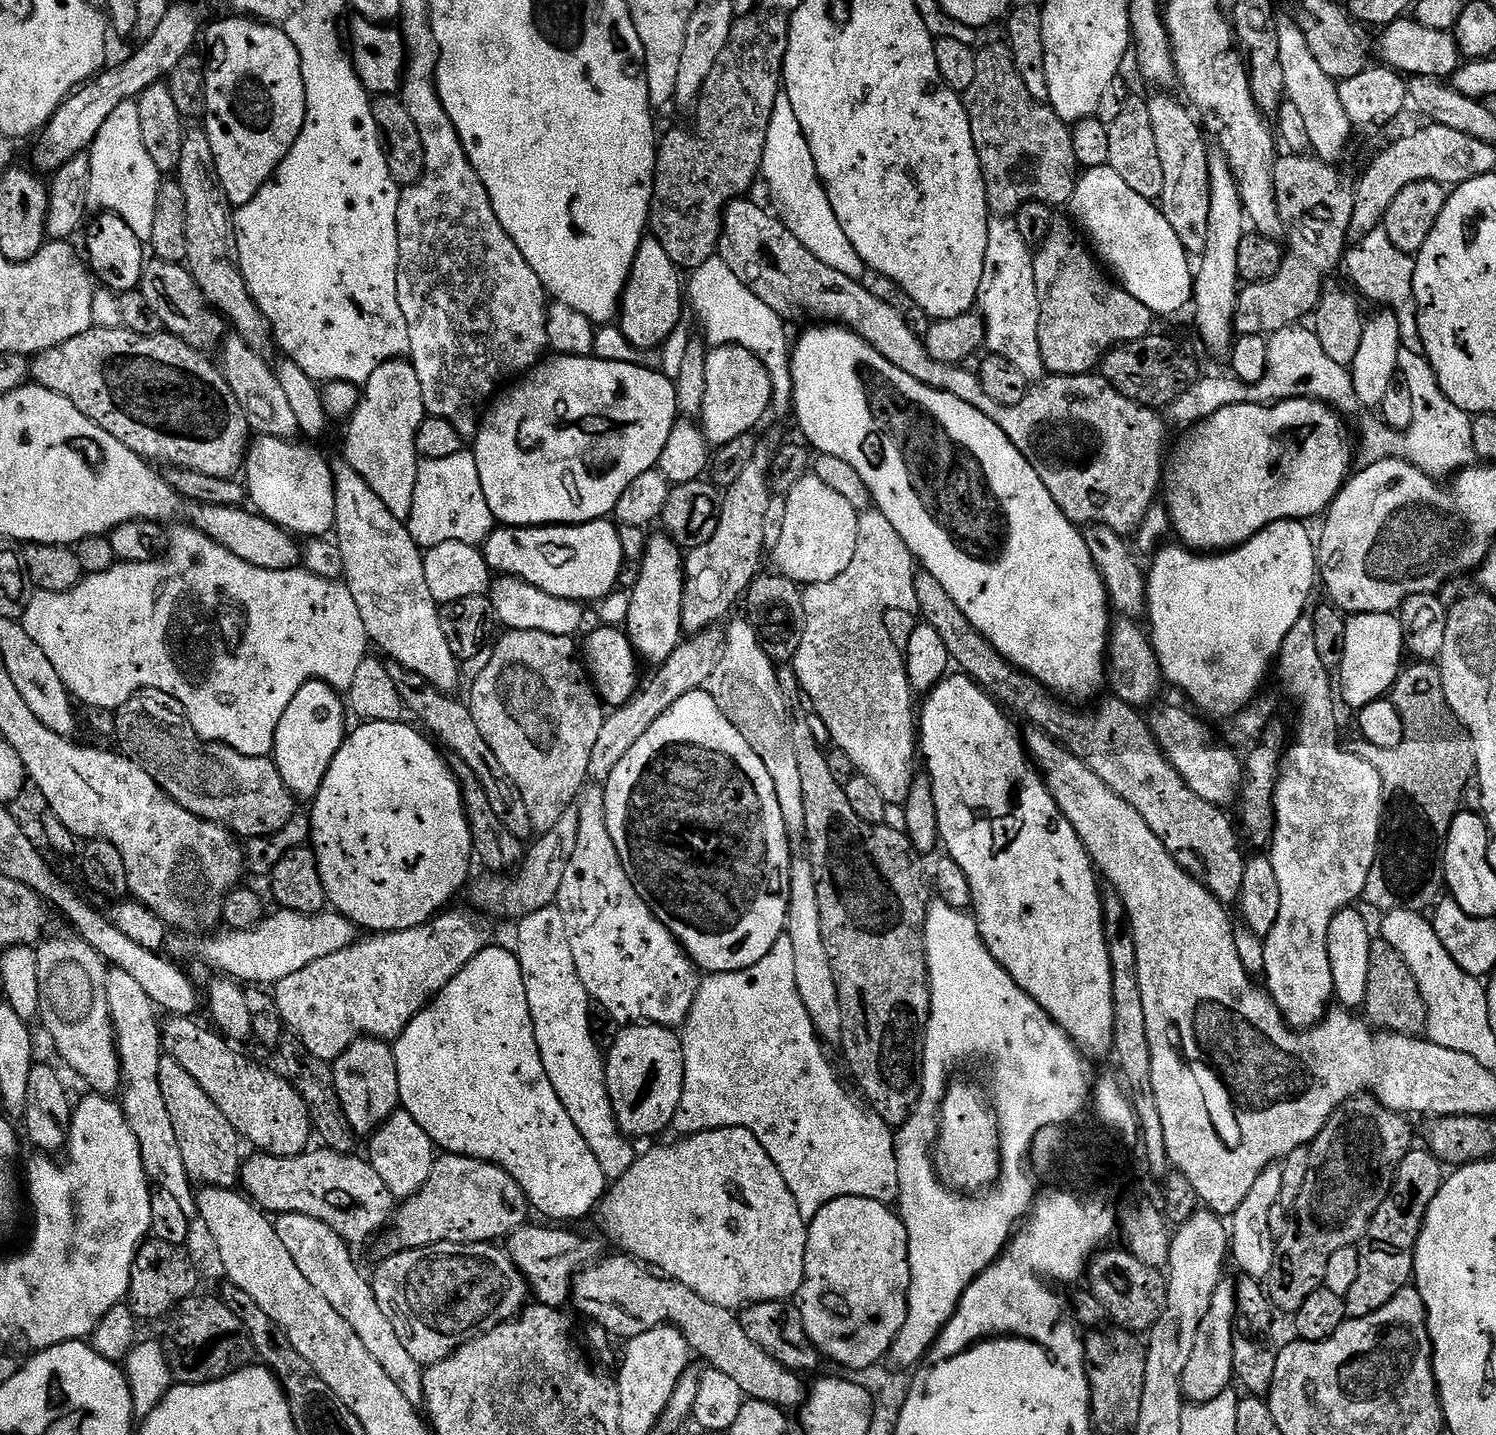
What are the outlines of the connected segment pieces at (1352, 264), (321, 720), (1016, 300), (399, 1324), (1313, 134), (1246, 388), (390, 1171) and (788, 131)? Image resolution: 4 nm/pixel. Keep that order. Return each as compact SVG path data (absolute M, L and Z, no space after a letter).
M1383 227L1375 228L1370 234L1349 247L1345 253L1344 271L1346 270L1353 284L1360 290L1359 295L1361 297L1366 296L1368 299L1380 303L1377 305L1394 312L1398 320L1399 340L1403 353L1416 356L1412 358L1420 358L1424 356L1424 347L1422 346L1421 332L1418 330L1417 300L1414 298L1413 278L1415 269L1415 259L1408 256L1404 251L1398 250Z
M311 680L306 686L302 686L302 690L294 694L290 706L286 706L286 714L282 714L282 722L278 722L272 756L278 766L278 774L282 774L282 782L286 782L290 794L295 796L297 801L315 800L322 786L322 778L326 778L326 770L330 770L330 762L334 762L334 754L338 754L338 750L344 745L344 712L346 716L346 704L341 693L322 680Z
M993 217L988 221L986 259L977 307L987 330L985 345L991 355L1013 363L1029 384L1040 383L1046 375L1038 346L1037 284L1034 282L1032 248L1019 233L1014 218Z
M492 1242L405 1248L403 1252L393 1252L387 1258L389 1260L384 1260L377 1266L376 1276L371 1277L374 1298L378 1298L378 1310L382 1310L386 1318L390 1318L390 1326L394 1326L402 1346L406 1346L414 1362L422 1366L442 1362L483 1332L515 1320L530 1300L528 1279L520 1273L507 1251Z
M1290 18L1281 19L1276 25L1278 34L1278 62L1282 62L1282 75L1286 82L1284 91L1287 103L1302 114L1302 123L1306 125L1306 138L1310 138L1310 149L1325 164L1335 165L1336 160L1344 156L1348 148L1348 139L1354 135L1352 123L1346 118L1346 110L1342 110L1341 99L1338 98L1337 81L1332 80L1318 66L1314 54L1310 54L1310 46L1306 46L1306 36Z
M1293 326L1278 330L1273 336L1267 337L1266 370L1257 384L1246 385L1227 375L1201 377L1169 405L1169 419L1172 418L1176 423L1184 424L1183 426L1191 426L1199 424L1228 405L1249 402L1263 404L1278 400L1319 400L1341 414L1357 411L1351 371L1338 366L1338 362L1333 362L1326 355L1326 350L1322 350L1322 342L1318 342L1315 331L1311 327L1304 327Z
M397 1110L380 1129L372 1133L367 1144L368 1163L374 1166L378 1178L386 1182L386 1190L390 1190L390 1194L395 1196L397 1201L409 1200L418 1190L422 1190L422 1186L426 1186L434 1163L434 1145L426 1130L422 1130L422 1126L418 1126L418 1122L414 1122L408 1112Z
M786 94L776 100L774 114L770 118L770 126L766 134L766 150L762 180L768 183L776 204L781 208L782 219L790 231L818 258L818 262L826 262L826 266L834 266L834 270L846 274L846 278L860 280L866 269L862 258L858 258L858 250L850 246L850 238L842 230L838 217L834 214L834 206L830 206L830 198L816 173L814 158L810 154L810 146L802 134L802 126L798 126L798 117L794 115L794 106L790 106L790 98Z

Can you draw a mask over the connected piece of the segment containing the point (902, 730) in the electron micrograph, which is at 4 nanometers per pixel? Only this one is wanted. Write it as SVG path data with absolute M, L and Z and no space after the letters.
M875 510L861 511L860 521L858 522L858 546L854 550L854 558L850 561L850 566L846 566L846 570L842 570L842 574L838 574L838 578L834 578L830 582L810 584L803 589L804 633L802 634L802 646L798 646L794 661L800 688L804 691L807 703L810 705L814 715L822 718L822 722L826 722L826 730L830 730L830 734L832 735L831 743L835 745L837 749L846 752L847 757L853 762L853 766L859 775L870 778L870 782L874 782L874 786L878 786L878 791L882 793L882 798L886 798L886 802L890 806L903 806L904 803L908 801L908 795L912 789L912 781L917 775L918 716L914 708L912 712L914 693L908 681L908 675L906 674L904 654L901 645L899 643L896 645L895 638L888 633L888 624L884 621L884 615L886 615L891 608L918 609L918 594L914 592L914 578L916 577L917 571L917 561L906 546L906 542L902 542L902 534L898 534L898 530L894 530L894 526L890 526L890 521L887 520L886 514Z

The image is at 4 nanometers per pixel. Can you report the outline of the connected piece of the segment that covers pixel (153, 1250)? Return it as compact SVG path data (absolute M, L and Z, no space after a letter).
M155 1238L145 1239L136 1252L136 1261L132 1267L132 1277L128 1287L126 1303L136 1315L137 1321L156 1320L179 1308L183 1300L197 1295L198 1275L188 1253L183 1247L162 1242Z

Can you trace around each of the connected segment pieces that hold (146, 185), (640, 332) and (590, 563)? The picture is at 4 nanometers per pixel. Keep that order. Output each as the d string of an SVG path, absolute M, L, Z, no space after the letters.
M128 100L98 130L96 140L87 153L90 162L89 205L100 212L112 212L142 241L151 241L154 234L154 205L158 203L158 186L162 173L142 142L142 122L138 119L136 100Z
M645 238L634 258L634 266L628 275L628 285L624 287L624 294L620 297L620 333L638 349L656 348L671 338L672 331L680 324L680 315L684 308L686 312L686 292L682 287L681 269L670 262L670 254L662 250L660 242Z
M608 518L563 526L500 526L489 534L482 545L482 551L493 573L518 578L546 594L552 594L554 598L577 602L600 602L611 595L620 583L620 571L625 562L618 527Z

